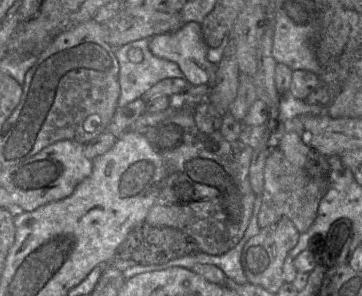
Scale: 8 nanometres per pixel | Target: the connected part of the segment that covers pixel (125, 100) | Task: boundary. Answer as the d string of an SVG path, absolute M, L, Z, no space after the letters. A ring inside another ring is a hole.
M149 38L135 40L113 49L118 62L120 88L117 108L122 108L135 99L141 98L148 89L165 78L181 77L181 71L175 63L152 54L149 49ZM131 48L141 50L140 62L129 61L127 53Z

